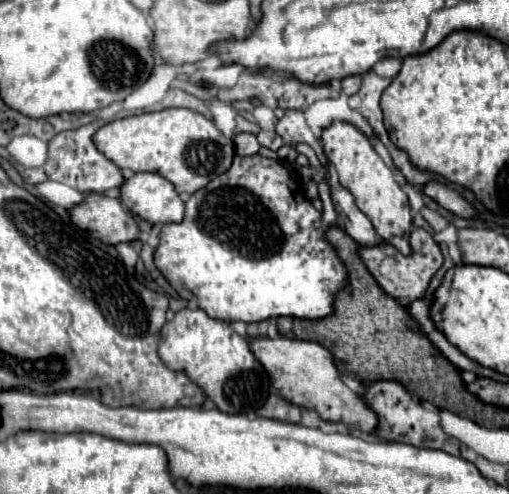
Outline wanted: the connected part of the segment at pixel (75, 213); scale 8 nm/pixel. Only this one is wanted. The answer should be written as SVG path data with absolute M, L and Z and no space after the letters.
M85 193L83 203L79 203L79 207L71 207L69 215L77 227L107 245L139 239L139 227L133 215L121 205L119 199L109 195Z

